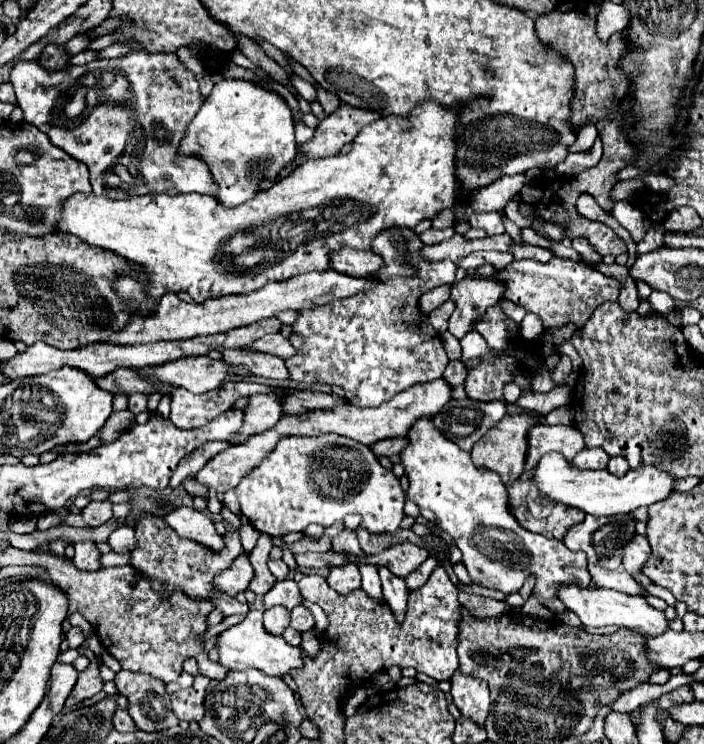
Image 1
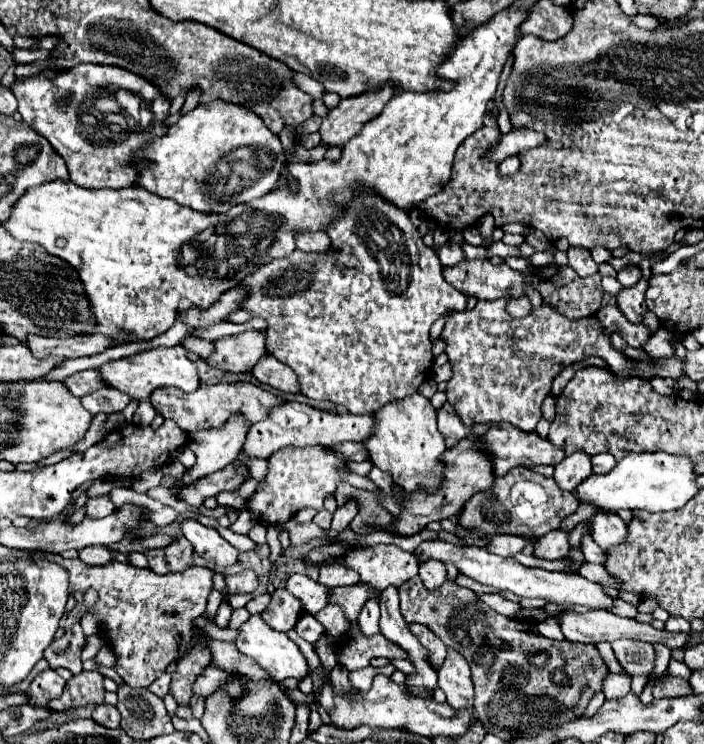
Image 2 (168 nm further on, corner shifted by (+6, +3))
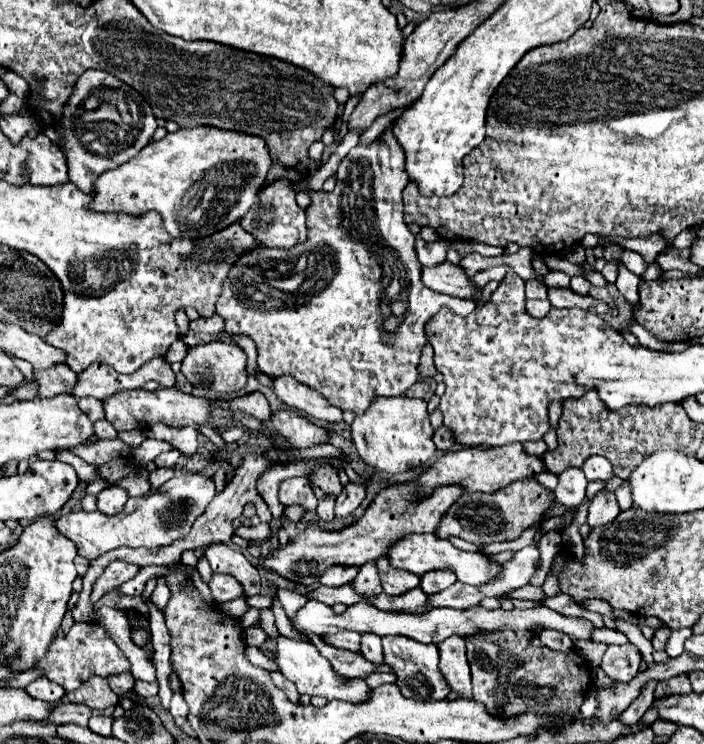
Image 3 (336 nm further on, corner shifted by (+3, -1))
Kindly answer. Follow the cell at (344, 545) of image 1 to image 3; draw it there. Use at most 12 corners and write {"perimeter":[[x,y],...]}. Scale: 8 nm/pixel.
{"perimeter":[[349,482],[337,496],[335,516],[351,514],[365,498],[365,486]]}

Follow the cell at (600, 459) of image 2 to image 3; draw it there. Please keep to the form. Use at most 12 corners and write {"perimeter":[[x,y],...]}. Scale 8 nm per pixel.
{"perimeter":[[599,454],[581,464],[587,480],[605,480],[613,476],[609,460]]}

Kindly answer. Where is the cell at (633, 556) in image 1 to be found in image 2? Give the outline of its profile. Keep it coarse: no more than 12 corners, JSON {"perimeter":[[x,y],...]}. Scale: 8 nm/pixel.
{"perimeter":[[618,514],[594,516],[594,542],[602,550],[626,542],[628,526]]}

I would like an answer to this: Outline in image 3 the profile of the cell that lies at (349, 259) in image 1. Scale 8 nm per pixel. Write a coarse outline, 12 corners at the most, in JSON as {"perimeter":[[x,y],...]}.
{"perimeter":[[279,180],[239,220],[261,246],[305,240],[305,212]]}

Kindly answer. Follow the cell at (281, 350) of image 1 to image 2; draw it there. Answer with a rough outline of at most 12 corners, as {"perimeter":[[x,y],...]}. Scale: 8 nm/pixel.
{"perimeter":[[262,332],[216,340],[212,364],[248,372],[266,354]]}

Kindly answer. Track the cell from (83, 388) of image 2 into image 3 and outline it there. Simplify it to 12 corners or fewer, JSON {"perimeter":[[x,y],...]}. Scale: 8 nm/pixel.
{"perimeter":[[67,364],[33,370],[41,398],[69,392],[77,374]]}

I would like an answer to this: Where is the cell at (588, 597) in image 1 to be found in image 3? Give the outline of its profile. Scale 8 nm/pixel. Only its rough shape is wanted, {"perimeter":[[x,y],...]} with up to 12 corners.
{"perimeter":[[435,534],[403,536],[385,556],[423,576],[449,568],[465,584],[485,584],[499,564],[457,550]]}

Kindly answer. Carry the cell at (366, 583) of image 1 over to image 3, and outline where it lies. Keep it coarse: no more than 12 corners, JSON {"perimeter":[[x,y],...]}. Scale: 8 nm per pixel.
{"perimeter":[[361,634],[361,654],[371,664],[383,664],[381,638]]}

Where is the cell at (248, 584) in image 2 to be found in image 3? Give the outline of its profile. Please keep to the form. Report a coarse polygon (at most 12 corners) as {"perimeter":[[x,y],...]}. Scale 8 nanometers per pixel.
{"perimeter":[[211,576],[209,590],[217,604],[241,596],[233,576]]}

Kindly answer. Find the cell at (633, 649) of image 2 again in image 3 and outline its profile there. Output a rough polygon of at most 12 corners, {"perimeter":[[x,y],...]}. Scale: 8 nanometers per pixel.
{"perimeter":[[633,644],[609,646],[601,670],[625,682],[639,672],[641,654]]}

